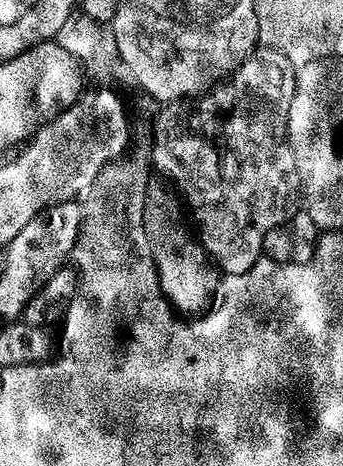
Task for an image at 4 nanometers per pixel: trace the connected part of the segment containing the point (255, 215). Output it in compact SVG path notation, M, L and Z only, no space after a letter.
M255 47L241 63L234 68L234 72L229 77L218 82L212 88L207 89L204 93L199 93L193 97L187 97L181 101L168 101L161 106L158 118L154 121L154 142L148 145L150 151L150 160L153 168L163 173L165 180L180 194L185 208L188 210L188 217L196 230L196 238L202 245L203 251L211 262L223 274L226 275L244 275L257 262L258 258L263 256L262 244L268 235L276 227L285 225L299 213L300 206L304 201L304 190L300 171L296 165L296 155L290 146L289 131L289 111L292 107L294 92L296 91L296 79L298 78L296 66L286 58L283 53L275 49L265 47Z

